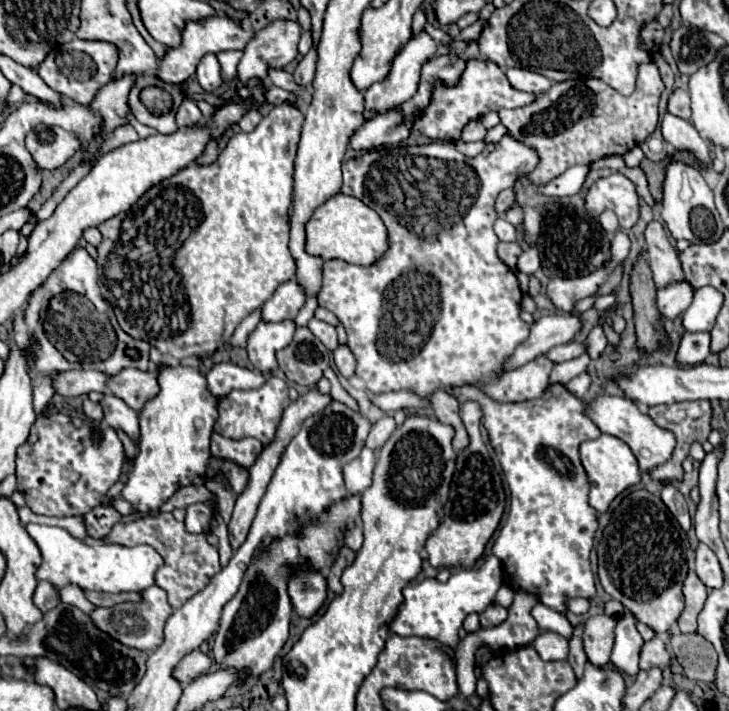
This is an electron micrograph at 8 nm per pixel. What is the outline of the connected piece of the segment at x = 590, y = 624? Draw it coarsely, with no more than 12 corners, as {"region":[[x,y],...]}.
{"region":[[590,616],[584,650],[594,666],[610,662],[616,620]]}

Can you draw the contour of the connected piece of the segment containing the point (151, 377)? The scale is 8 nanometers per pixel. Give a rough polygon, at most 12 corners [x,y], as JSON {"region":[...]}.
{"region":[[126,368],[108,382],[110,392],[140,412],[160,392],[154,370]]}

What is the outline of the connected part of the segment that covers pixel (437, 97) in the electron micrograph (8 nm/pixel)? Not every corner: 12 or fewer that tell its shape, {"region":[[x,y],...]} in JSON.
{"region":[[468,60],[456,86],[436,82],[412,132],[458,142],[488,112],[534,94],[488,60]]}

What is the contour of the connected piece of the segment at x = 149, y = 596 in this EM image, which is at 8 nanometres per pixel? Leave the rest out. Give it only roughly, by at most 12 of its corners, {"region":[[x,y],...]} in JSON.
{"region":[[166,592],[96,608],[90,618],[120,644],[146,652],[164,640]]}

